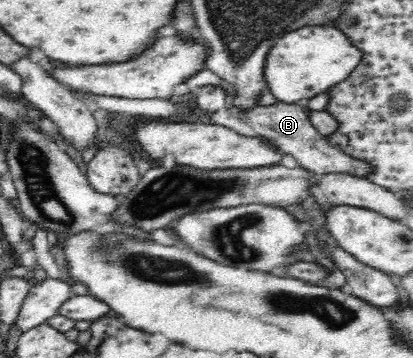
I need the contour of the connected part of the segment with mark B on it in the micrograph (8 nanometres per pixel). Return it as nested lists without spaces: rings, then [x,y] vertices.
[[[321,92],[321,94],[308,99],[304,104],[280,103],[271,107],[253,106],[249,110],[244,110],[241,106],[231,106],[227,112],[231,118],[251,126],[257,134],[261,134],[271,140],[284,153],[293,156],[307,170],[321,176],[323,174],[337,173],[369,179],[369,176],[375,172],[375,165],[371,165],[365,159],[355,158],[345,153],[341,147],[329,143],[329,139],[323,136],[315,128],[315,125],[311,123],[312,110],[324,111],[327,108],[327,104],[329,104],[329,93]]]

